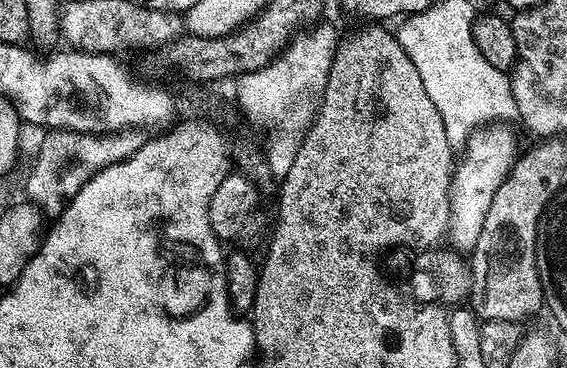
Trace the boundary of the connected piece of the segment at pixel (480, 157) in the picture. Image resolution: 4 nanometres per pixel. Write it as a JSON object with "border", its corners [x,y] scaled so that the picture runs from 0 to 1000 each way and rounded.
{"border":[[[868,342],[861,361],[841,356],[836,370],[841,386],[854,391],[854,413],[825,413],[810,427],[808,443],[795,465],[795,497],[790,505],[790,606],[787,652],[804,685],[811,690],[831,688],[843,658],[843,630],[857,592],[857,571],[864,571],[864,549],[871,549],[871,527],[878,505],[903,465],[905,446],[914,432],[914,410],[903,391],[903,370],[894,345]]]}

